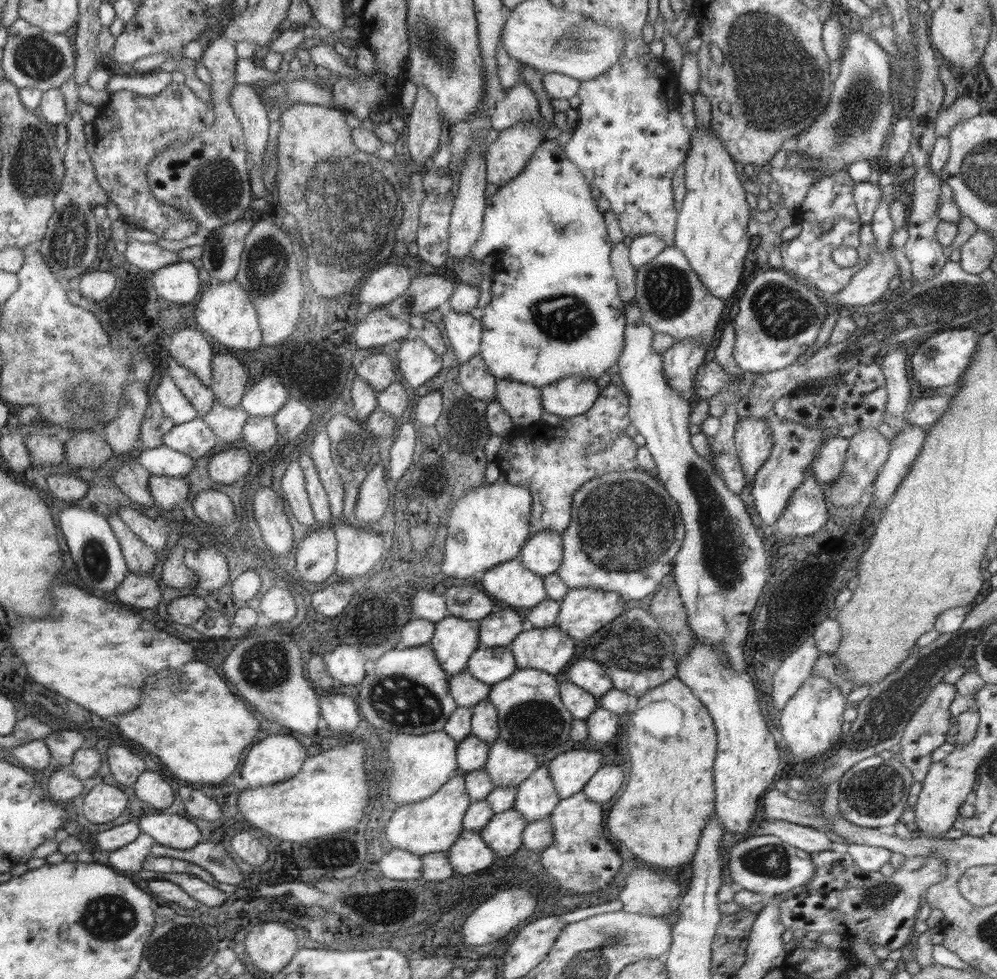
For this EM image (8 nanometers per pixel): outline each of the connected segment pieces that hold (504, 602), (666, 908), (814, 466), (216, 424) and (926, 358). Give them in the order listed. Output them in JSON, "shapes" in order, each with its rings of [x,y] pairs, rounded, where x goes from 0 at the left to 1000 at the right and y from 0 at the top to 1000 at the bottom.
{"shapes":[[[[521,570],[489,580],[478,599],[499,618],[515,623],[530,624],[549,612],[544,589],[524,577]]],[[[643,884],[631,890],[626,899],[620,919],[627,933],[666,938],[679,931],[685,910],[663,889]]],[[[828,444],[822,451],[811,476],[811,481],[822,496],[835,493],[842,486],[850,457],[851,447],[840,444]]],[[[216,409],[213,411],[213,416],[203,423],[201,428],[208,433],[215,444],[220,445],[226,453],[233,453],[243,447],[243,433],[248,426],[249,423],[241,414],[227,416]]],[[[971,333],[936,340],[924,350],[924,353],[920,353],[920,358],[917,358],[912,366],[917,387],[926,396],[942,396],[942,394],[960,391],[979,356],[983,343],[984,341],[971,336]]]]}

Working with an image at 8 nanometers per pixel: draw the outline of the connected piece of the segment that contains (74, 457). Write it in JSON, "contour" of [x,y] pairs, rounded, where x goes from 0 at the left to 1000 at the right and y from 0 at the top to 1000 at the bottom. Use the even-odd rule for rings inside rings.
{"contour":[[[88,437],[75,440],[63,455],[65,470],[77,479],[97,480],[113,463],[111,457]]]}

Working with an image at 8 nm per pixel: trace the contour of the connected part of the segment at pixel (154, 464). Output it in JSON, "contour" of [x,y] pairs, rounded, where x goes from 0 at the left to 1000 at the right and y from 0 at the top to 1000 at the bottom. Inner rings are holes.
{"contour":[[[159,455],[144,458],[138,465],[137,471],[151,485],[186,489],[187,484],[193,479],[196,469]]]}

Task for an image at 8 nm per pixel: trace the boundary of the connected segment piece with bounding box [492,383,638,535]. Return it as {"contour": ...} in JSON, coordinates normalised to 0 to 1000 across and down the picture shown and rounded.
{"contour":[[[610,391],[604,398],[601,399],[600,406],[597,408],[597,411],[591,416],[591,419],[588,419],[585,423],[580,423],[579,425],[574,425],[571,427],[566,427],[562,431],[563,433],[559,435],[551,435],[545,430],[537,430],[534,434],[530,436],[518,436],[511,443],[508,444],[508,449],[503,450],[502,457],[496,468],[493,470],[501,480],[505,490],[516,495],[528,496],[531,499],[531,503],[534,507],[534,521],[532,522],[532,532],[531,532],[531,545],[537,545],[540,541],[553,540],[559,542],[563,545],[567,538],[571,535],[572,532],[572,523],[573,523],[573,514],[574,514],[574,505],[586,493],[589,492],[592,488],[597,488],[603,486],[607,483],[613,482],[627,482],[628,480],[633,480],[640,478],[638,471],[638,460],[640,459],[639,454],[627,443],[627,437],[631,435],[632,429],[630,426],[630,404],[628,404],[619,394],[616,394],[613,391]]]}

